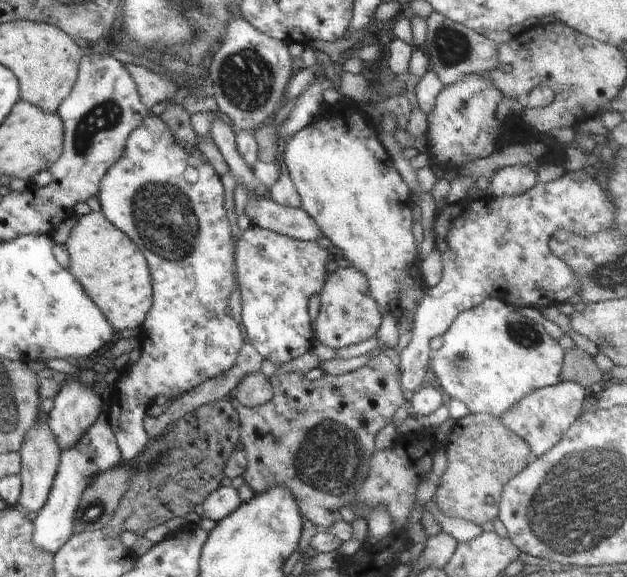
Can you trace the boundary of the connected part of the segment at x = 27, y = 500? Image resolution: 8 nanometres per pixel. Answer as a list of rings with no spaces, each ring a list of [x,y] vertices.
[[[40,412],[40,418],[35,420],[29,431],[26,431],[18,452],[21,458],[19,475],[21,476],[22,492],[17,503],[30,512],[38,512],[47,503],[60,460],[61,446],[58,444],[56,435],[51,431],[47,418],[46,414]]]

